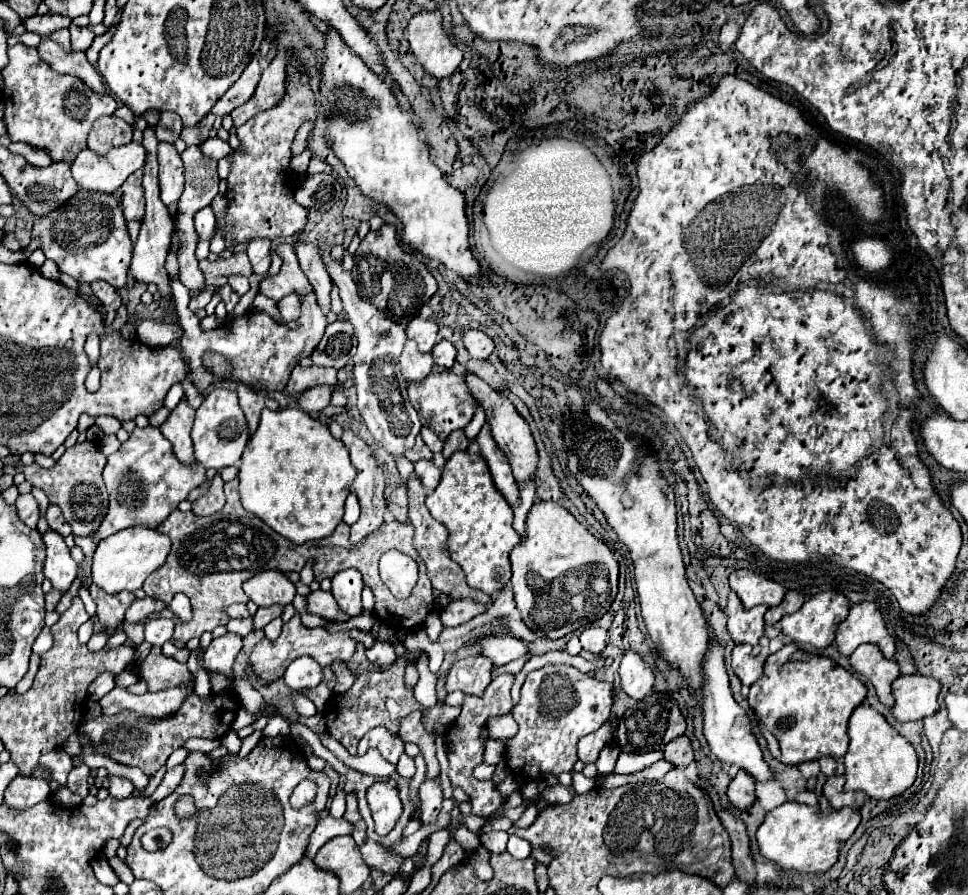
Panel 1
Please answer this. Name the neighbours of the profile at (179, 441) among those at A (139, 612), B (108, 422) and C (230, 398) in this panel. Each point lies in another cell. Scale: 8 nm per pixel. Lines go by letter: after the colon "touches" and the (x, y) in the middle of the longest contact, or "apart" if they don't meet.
A: apart
B: apart
C: touches (191, 437)

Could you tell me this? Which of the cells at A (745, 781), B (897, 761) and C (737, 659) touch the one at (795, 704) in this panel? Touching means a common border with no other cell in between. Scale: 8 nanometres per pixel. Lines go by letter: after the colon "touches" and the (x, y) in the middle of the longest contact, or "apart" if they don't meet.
A: apart
B: touches (847, 730)
C: touches (763, 671)

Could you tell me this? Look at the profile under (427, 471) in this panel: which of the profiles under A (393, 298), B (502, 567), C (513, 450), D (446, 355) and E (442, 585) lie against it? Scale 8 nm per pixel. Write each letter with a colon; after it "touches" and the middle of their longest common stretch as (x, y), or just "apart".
A: apart
B: touches (438, 483)
C: apart
D: apart
E: touches (421, 483)

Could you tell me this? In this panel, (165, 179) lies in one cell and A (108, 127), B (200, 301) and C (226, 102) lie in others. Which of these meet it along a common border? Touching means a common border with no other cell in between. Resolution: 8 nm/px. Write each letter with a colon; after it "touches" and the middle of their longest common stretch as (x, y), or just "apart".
A: apart
B: apart
C: apart

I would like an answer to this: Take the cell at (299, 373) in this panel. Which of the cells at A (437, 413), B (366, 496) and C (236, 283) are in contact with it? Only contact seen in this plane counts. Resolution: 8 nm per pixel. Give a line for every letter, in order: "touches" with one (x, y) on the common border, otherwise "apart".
A: apart
B: apart
C: apart

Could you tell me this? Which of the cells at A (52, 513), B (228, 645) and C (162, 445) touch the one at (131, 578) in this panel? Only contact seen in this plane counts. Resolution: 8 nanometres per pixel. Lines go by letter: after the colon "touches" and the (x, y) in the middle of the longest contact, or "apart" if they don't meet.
A: apart
B: apart
C: touches (126, 528)

